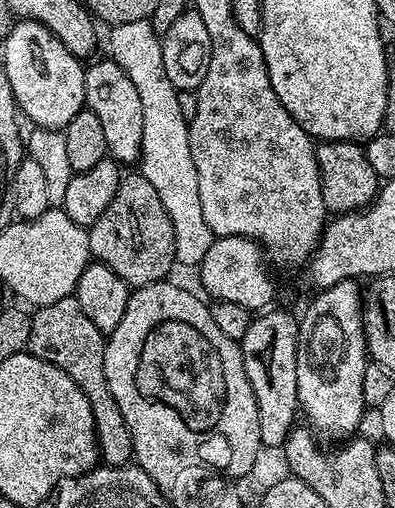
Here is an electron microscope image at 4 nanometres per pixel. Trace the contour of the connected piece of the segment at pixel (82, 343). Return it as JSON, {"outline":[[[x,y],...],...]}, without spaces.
{"outline":[[[75,296],[55,300],[55,304],[38,306],[31,314],[31,336],[27,347],[28,353],[39,360],[47,360],[55,364],[87,396],[91,404],[91,416],[95,420],[97,448],[99,458],[106,466],[127,466],[134,461],[133,437],[131,428],[127,428],[127,420],[123,420],[123,412],[111,393],[111,384],[107,384],[107,372],[103,368],[106,335],[101,333],[89,317],[79,308],[79,300]]]}

